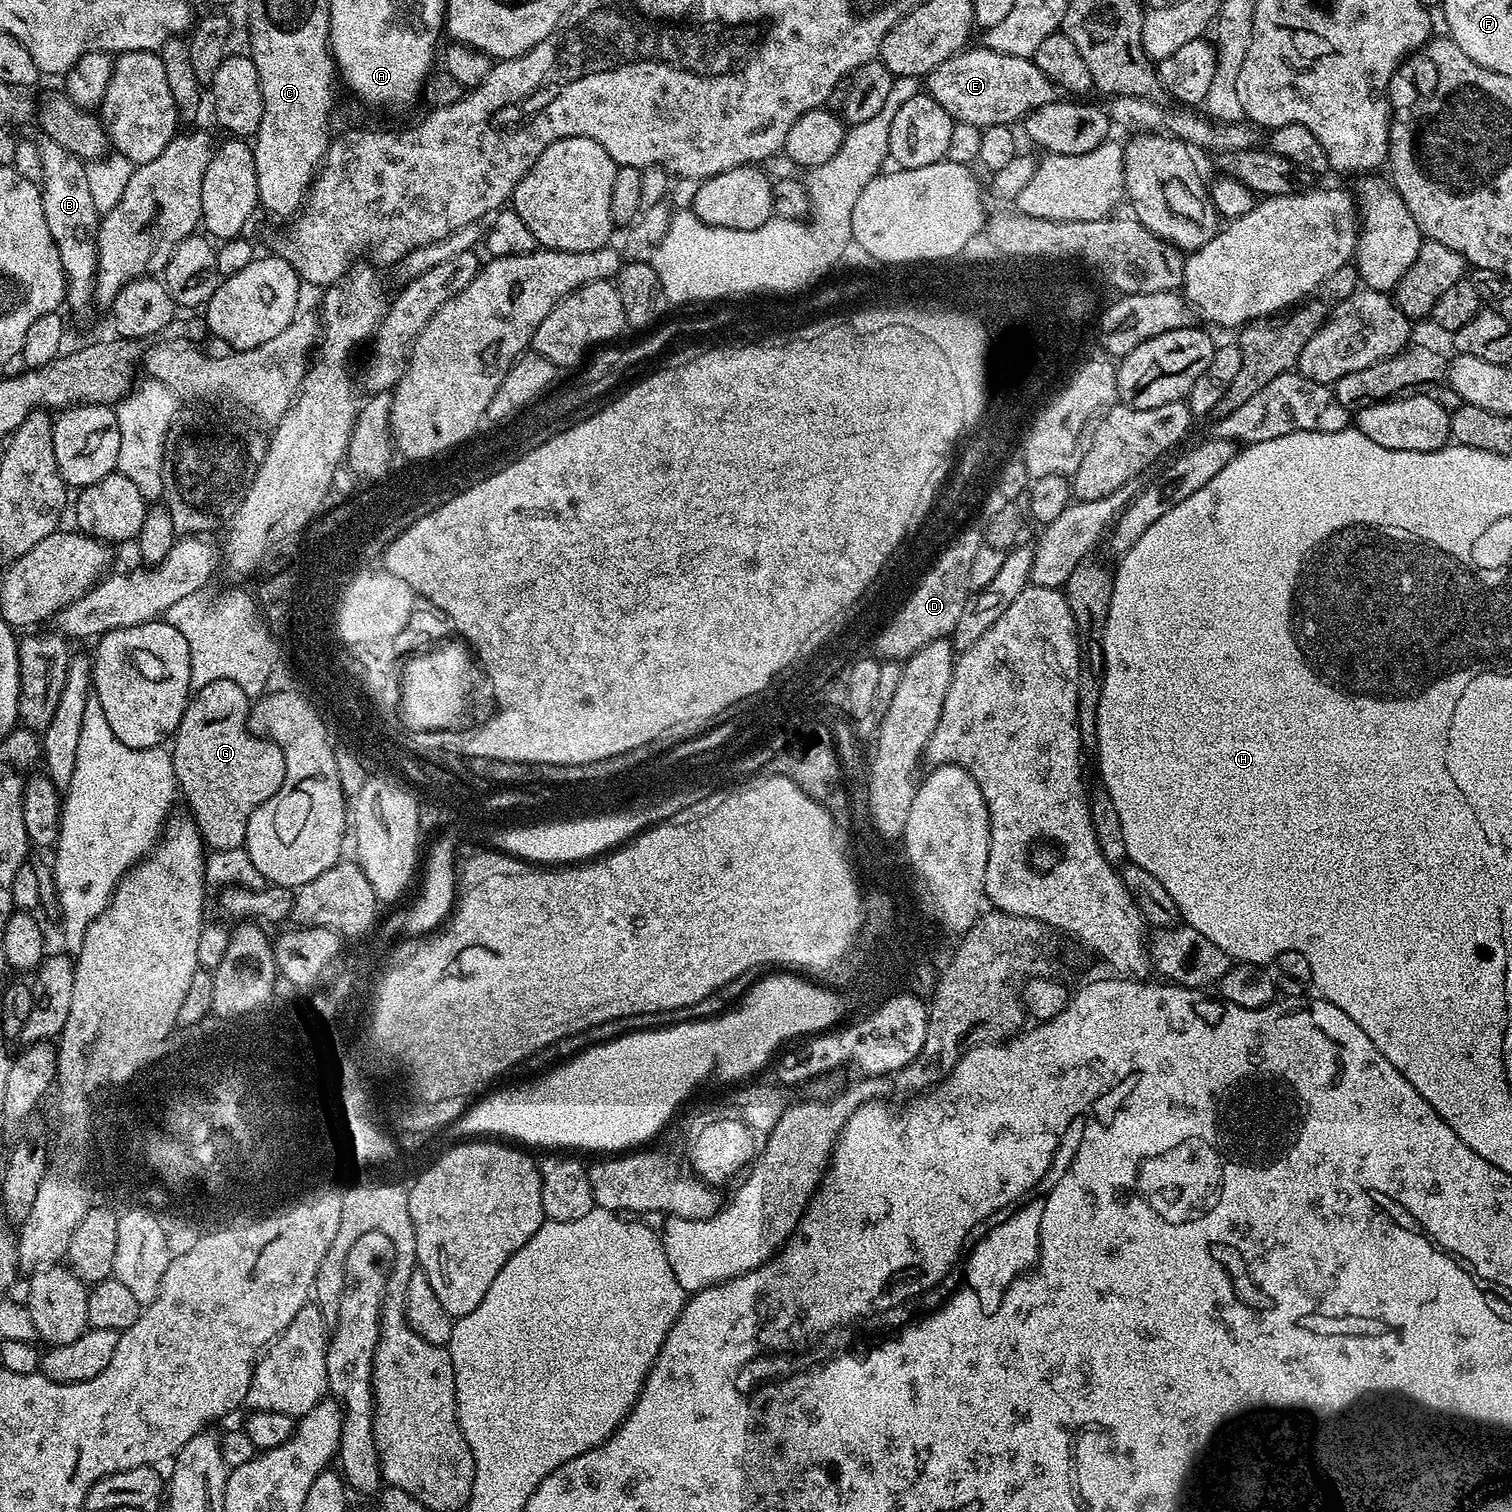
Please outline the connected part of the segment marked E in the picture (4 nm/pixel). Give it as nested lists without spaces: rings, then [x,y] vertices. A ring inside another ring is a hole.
[[[977,46],[961,50],[954,56],[954,106],[951,111],[957,121],[965,120],[968,124],[1007,124],[1009,126],[1023,121],[1029,112],[1038,106],[1046,106],[1050,102],[1061,99],[1062,88],[1048,73],[1036,65],[1035,59],[1026,56],[1015,56],[1006,52],[999,52],[993,48]]]

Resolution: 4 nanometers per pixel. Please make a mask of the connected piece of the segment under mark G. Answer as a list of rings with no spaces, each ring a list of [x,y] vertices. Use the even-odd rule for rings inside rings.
[[[232,680],[210,682],[208,686],[196,690],[189,699],[188,709],[182,714],[174,733],[176,741],[170,744],[176,783],[193,808],[191,811],[201,835],[213,849],[241,847],[250,814],[254,814],[262,802],[274,798],[286,778],[283,748],[271,738],[265,744],[252,742],[254,738],[250,738],[250,733],[253,729],[250,724],[242,724],[242,718],[250,718],[250,697],[246,690]]]

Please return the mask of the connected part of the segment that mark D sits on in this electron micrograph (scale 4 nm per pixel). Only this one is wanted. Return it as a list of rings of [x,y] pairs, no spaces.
[[[968,532],[963,539],[955,543],[940,560],[934,570],[926,576],[920,590],[914,594],[910,604],[904,608],[900,618],[892,626],[883,626],[877,633],[877,653],[882,654],[883,659],[903,661],[911,657],[918,649],[932,640],[947,637],[953,633],[961,617],[965,604],[973,593],[970,582],[971,563],[974,562],[974,554],[986,542],[985,534],[977,535],[976,532]]]

